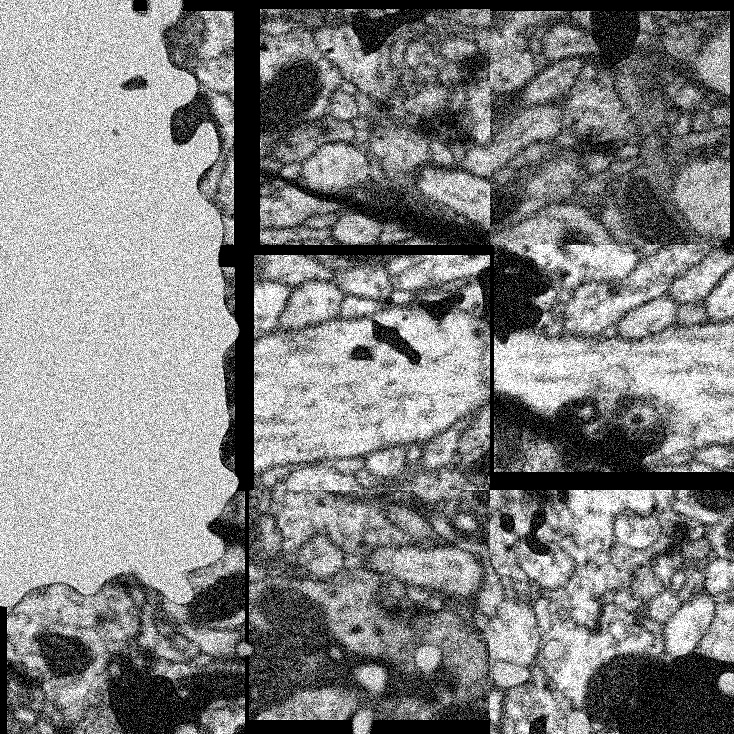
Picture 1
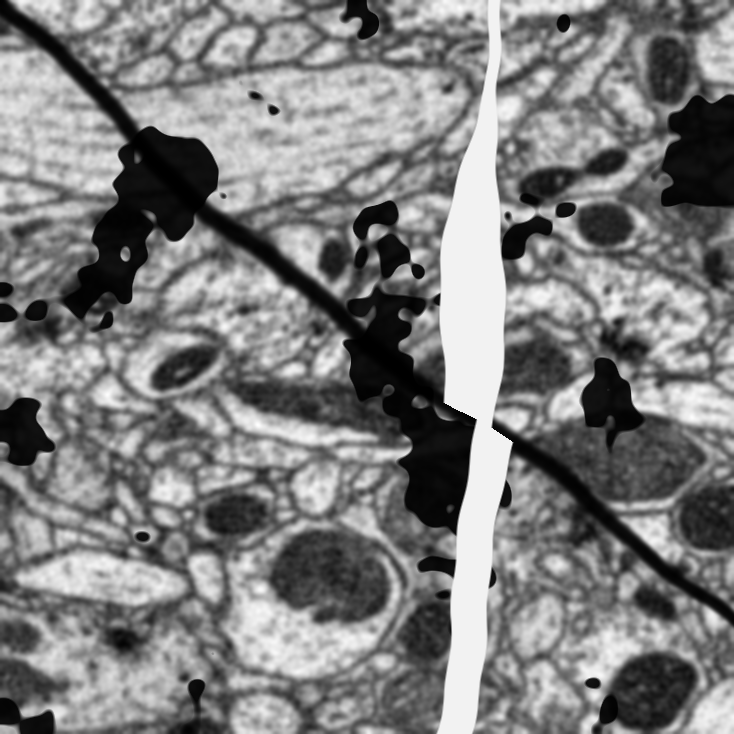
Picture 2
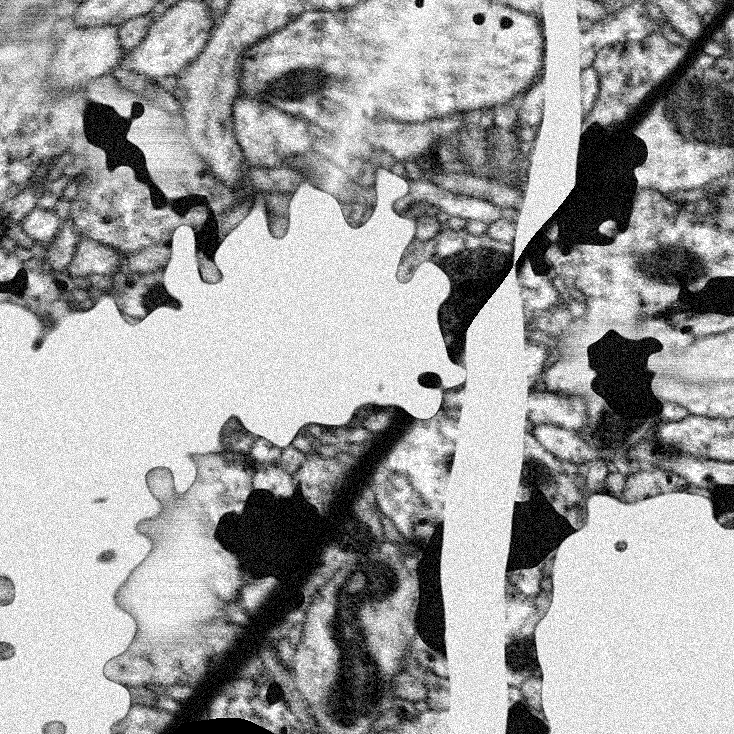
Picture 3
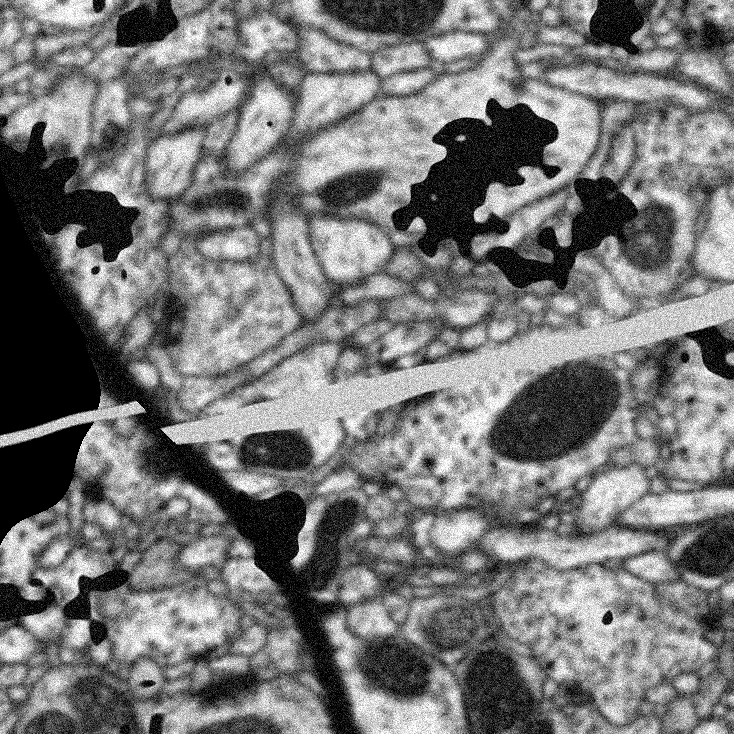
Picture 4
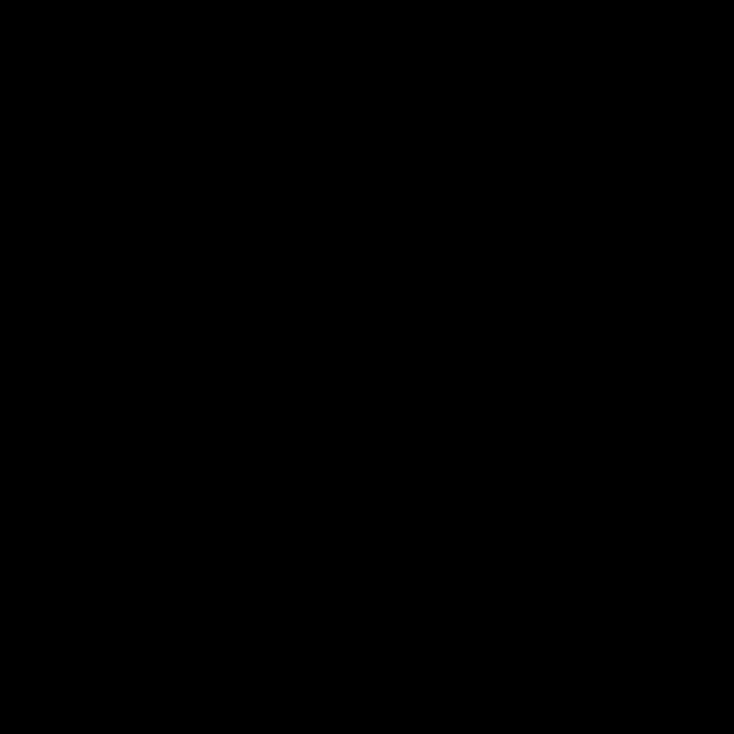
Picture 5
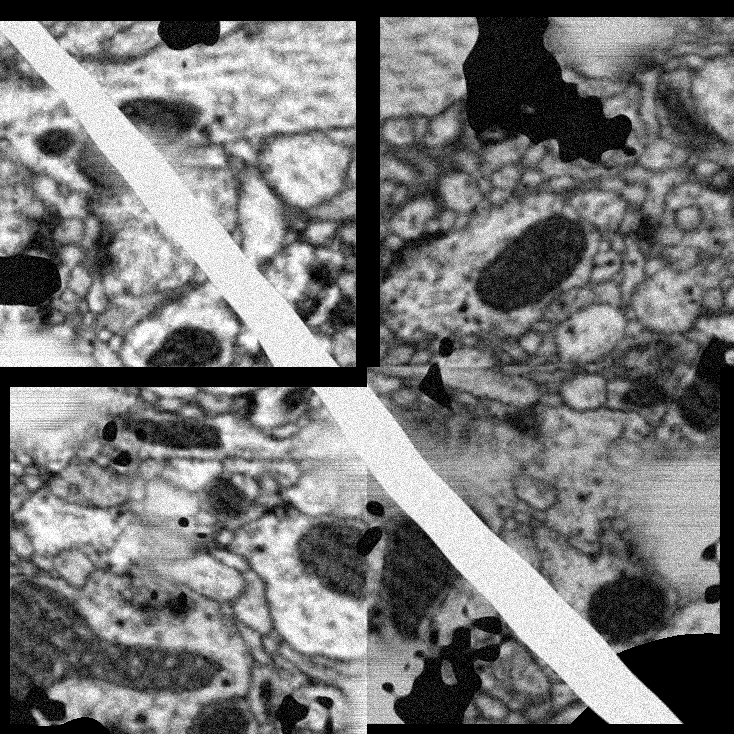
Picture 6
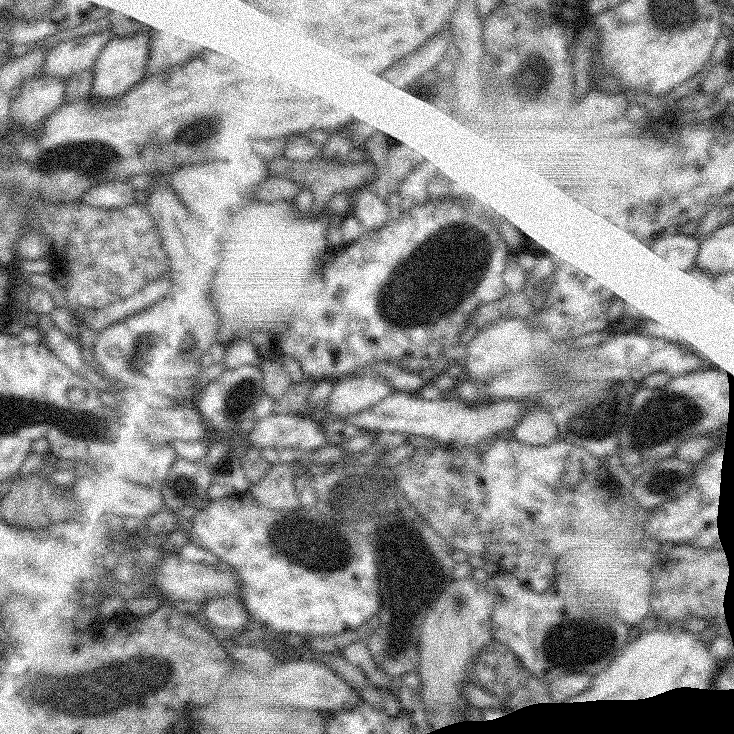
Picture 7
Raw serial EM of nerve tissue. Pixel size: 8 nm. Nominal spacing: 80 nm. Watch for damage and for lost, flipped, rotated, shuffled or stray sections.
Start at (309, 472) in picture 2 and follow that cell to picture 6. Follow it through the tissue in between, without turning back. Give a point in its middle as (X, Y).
(318, 493)

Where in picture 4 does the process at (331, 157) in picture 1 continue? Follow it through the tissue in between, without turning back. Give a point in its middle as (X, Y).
(612, 492)

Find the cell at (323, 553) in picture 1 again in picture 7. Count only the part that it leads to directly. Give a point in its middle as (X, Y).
(20, 616)

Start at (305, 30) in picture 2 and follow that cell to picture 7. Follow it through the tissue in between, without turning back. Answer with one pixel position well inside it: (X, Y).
(172, 45)

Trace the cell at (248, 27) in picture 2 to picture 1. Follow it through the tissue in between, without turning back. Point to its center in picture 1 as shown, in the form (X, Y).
(258, 313)

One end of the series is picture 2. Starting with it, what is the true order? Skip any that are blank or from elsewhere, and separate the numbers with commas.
2, 1, 6, 7, 4, 3

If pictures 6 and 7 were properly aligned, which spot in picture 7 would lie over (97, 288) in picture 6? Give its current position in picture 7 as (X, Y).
(58, 299)

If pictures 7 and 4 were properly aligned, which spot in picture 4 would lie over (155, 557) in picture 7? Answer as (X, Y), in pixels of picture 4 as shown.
(286, 626)

